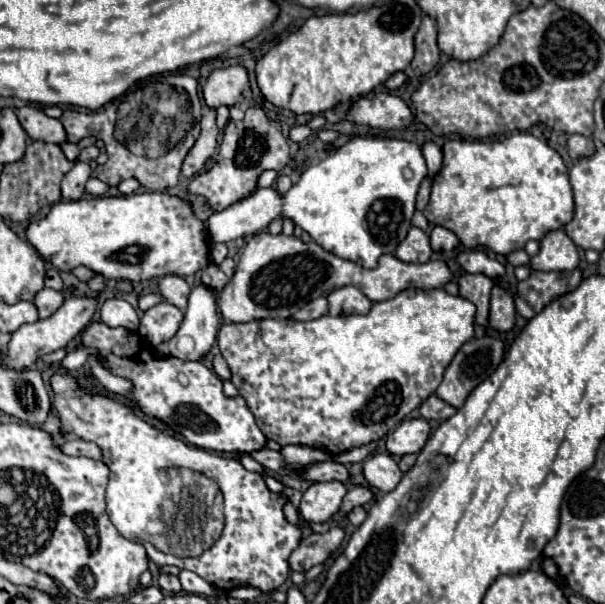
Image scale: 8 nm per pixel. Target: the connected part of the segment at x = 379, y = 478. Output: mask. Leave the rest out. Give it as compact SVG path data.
M373 454L367 458L363 464L363 474L369 486L381 492L391 492L403 476L397 462L389 454Z

